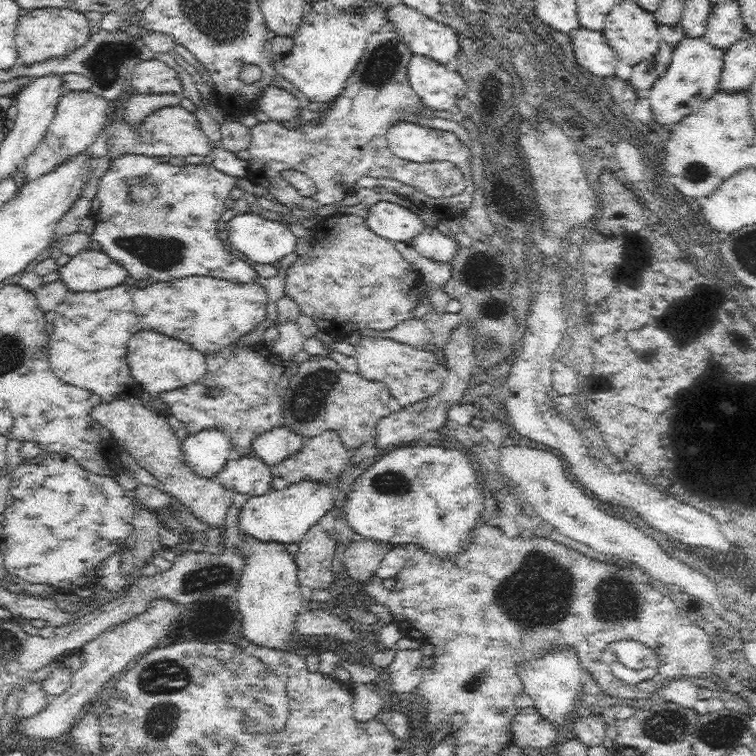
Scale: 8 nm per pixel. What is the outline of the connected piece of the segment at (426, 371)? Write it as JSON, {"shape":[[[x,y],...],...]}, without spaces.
{"shape":[[[369,332],[364,333],[362,338],[358,338],[354,345],[357,372],[366,380],[387,384],[392,398],[396,398],[402,407],[416,404],[419,400],[426,400],[438,394],[448,376],[445,364],[438,361],[431,347],[418,349],[415,346],[391,338],[382,338]]]}

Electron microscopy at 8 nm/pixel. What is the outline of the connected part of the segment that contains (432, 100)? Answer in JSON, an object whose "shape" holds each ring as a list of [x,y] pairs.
{"shape":[[[413,54],[407,66],[407,77],[423,105],[432,111],[450,110],[460,105],[468,87],[462,75],[446,68],[433,58]]]}

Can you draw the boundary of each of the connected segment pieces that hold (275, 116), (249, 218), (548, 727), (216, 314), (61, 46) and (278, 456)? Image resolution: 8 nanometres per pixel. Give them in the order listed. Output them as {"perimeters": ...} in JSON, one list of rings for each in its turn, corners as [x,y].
{"perimeters":[[[[266,85],[256,102],[257,109],[272,121],[294,121],[300,115],[296,96],[275,85]]],[[[240,213],[227,222],[228,240],[238,252],[246,255],[258,264],[272,264],[287,262],[295,257],[295,248],[298,238],[288,229],[288,224],[266,219],[258,214]]],[[[534,706],[519,709],[518,714],[514,716],[514,720],[510,722],[510,731],[512,732],[512,744],[523,750],[527,747],[544,749],[545,747],[554,744],[554,740],[556,740],[556,737],[559,734],[554,725],[548,723],[537,713]]],[[[187,276],[169,281],[154,281],[147,287],[119,284],[94,292],[72,292],[68,290],[63,301],[56,306],[54,332],[50,334],[50,364],[52,372],[64,382],[91,392],[102,398],[102,402],[114,400],[136,401],[141,397],[142,388],[130,374],[126,362],[126,344],[132,334],[140,330],[154,330],[177,338],[189,344],[205,356],[222,351],[238,341],[245,334],[256,330],[266,320],[266,289],[259,283],[221,279],[212,276]]],[[[36,8],[28,11],[28,14],[20,16],[15,28],[15,45],[21,63],[32,66],[36,62],[68,56],[80,46],[84,46],[90,40],[89,21],[83,13],[70,8]]],[[[282,423],[255,438],[251,446],[251,455],[273,467],[298,452],[302,448],[304,440],[304,436],[296,434]]]]}

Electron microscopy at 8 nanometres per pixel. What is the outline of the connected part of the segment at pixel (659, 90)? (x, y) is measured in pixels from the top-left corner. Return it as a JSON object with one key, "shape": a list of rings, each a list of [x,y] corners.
{"shape":[[[704,36],[684,37],[674,49],[666,72],[649,89],[648,101],[658,124],[674,124],[690,114],[699,112],[706,102],[719,92],[725,51],[714,48]]]}

